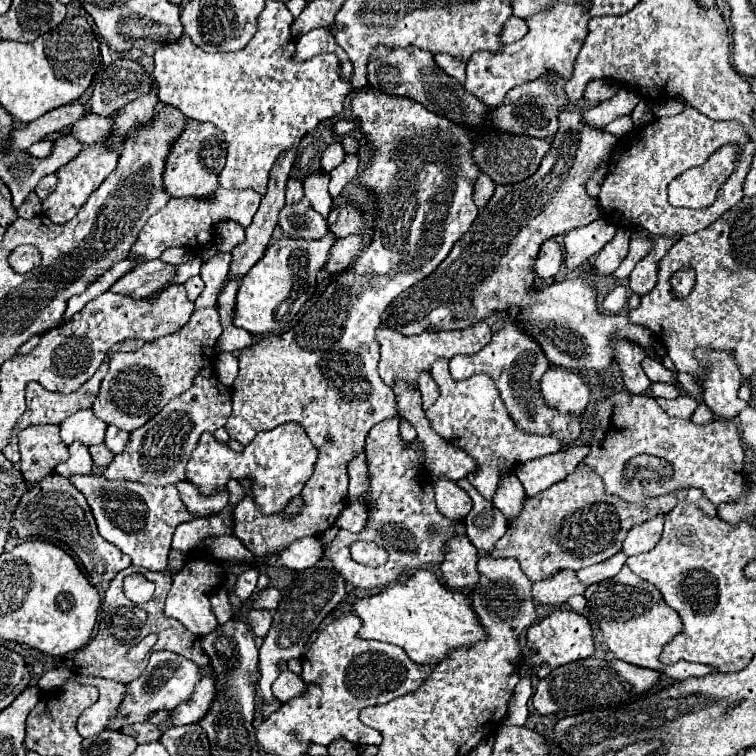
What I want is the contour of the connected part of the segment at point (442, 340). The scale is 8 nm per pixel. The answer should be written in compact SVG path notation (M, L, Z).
M383 322L377 328L377 342L381 346L381 360L379 360L379 376L383 378L383 382L387 386L395 386L395 380L407 380L409 384L417 386L419 376L423 372L431 374L431 364L435 364L437 360L451 360L457 354L475 354L479 352L487 342L491 340L491 328L487 326L487 322L479 322L479 324L471 324L471 328L465 330L427 330L419 336L403 336L401 332L395 332L395 328L387 326L387 322Z

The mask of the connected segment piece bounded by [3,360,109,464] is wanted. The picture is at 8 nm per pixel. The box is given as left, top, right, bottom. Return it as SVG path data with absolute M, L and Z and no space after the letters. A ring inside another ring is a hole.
M105 360L99 368L99 372L93 374L91 380L87 380L77 392L71 392L71 394L57 394L57 392L49 392L45 390L39 382L29 382L27 388L25 388L25 398L27 398L27 410L25 414L21 416L21 420L17 422L15 430L13 430L13 436L11 436L11 442L9 446L3 450L3 454L13 462L17 464L19 462L19 442L17 442L17 434L27 428L27 426L33 426L33 424L61 424L65 418L69 418L71 414L75 414L79 408L91 408L93 406L93 400L95 400L95 394L99 394L99 386L103 382L103 376L107 374L107 368L109 368L109 362Z

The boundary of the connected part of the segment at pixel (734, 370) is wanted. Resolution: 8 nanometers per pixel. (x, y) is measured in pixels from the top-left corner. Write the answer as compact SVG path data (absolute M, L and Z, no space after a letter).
M697 350L695 358L703 362L703 366L709 366L709 376L705 382L699 382L705 390L703 402L713 410L715 416L723 420L731 420L739 416L743 408L749 404L741 398L737 398L737 390L741 386L741 374L737 364L731 360L727 352L705 352Z

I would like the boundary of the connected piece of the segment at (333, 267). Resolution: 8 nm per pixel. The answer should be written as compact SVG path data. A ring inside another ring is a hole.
M359 234L339 238L331 248L331 254L329 254L329 260L327 260L325 268L329 272L347 270L351 266L351 262L359 256L361 248L363 248L363 236L359 236Z

